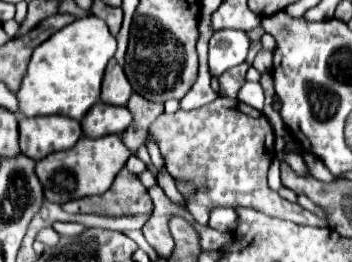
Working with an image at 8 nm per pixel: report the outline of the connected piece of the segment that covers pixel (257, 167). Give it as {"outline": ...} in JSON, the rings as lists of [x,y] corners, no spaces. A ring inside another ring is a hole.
{"outline":[[[220,96],[212,104],[196,108],[196,110],[178,110],[174,114],[162,112],[152,122],[148,132],[156,140],[160,152],[162,152],[162,158],[166,162],[166,170],[176,178],[192,180],[198,186],[198,194],[194,198],[188,198],[188,210],[198,224],[208,224],[208,212],[214,206],[230,208],[230,206],[240,204],[240,206],[252,206],[256,210],[262,210],[264,214],[274,216],[274,218],[292,220],[302,226],[316,226],[316,228],[326,226],[326,220],[304,210],[298,202],[284,200],[278,192],[274,192],[268,186],[267,175],[275,151],[274,130],[260,110],[254,110],[240,100]]]}

